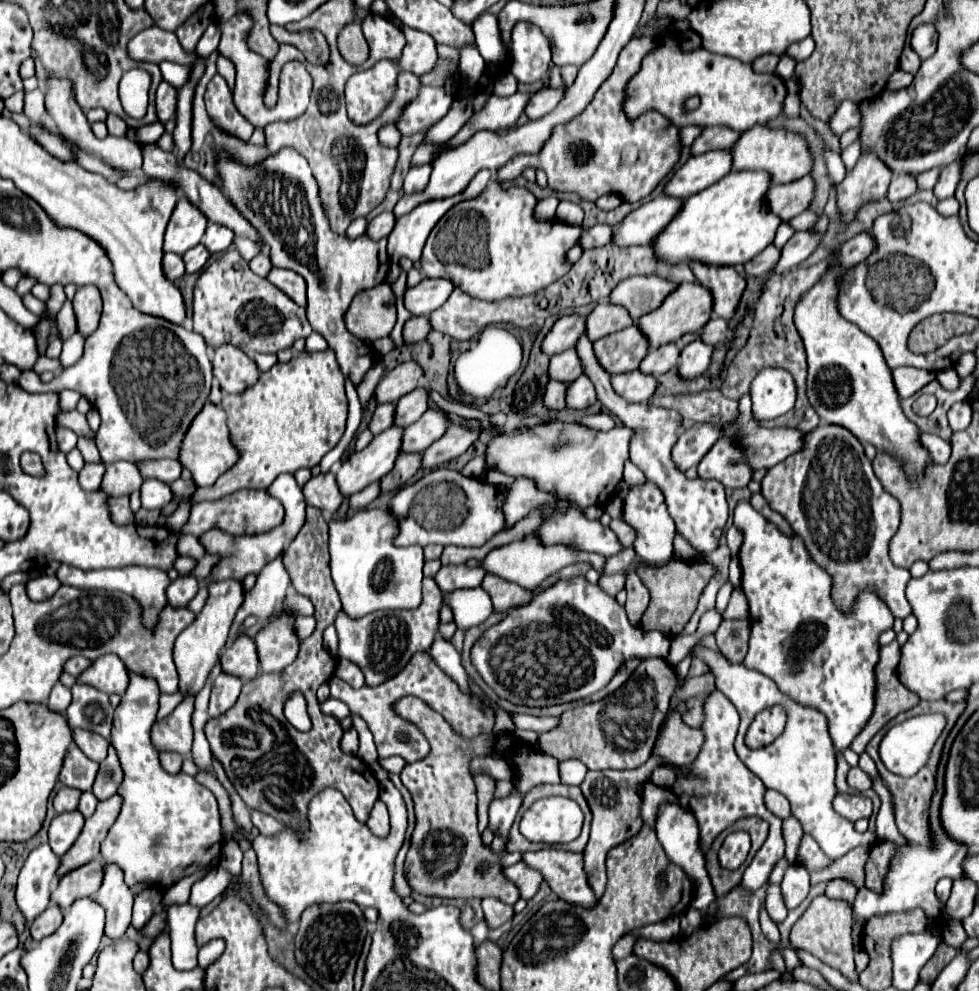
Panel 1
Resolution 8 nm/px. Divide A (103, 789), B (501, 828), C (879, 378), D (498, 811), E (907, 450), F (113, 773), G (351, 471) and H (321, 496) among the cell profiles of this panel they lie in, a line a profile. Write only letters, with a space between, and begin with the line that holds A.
A F
B D
C E
G
H

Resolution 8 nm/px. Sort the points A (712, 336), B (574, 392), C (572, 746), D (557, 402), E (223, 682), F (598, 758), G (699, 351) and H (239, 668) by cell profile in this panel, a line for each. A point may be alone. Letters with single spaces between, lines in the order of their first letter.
A
B
C F
D
E
G
H

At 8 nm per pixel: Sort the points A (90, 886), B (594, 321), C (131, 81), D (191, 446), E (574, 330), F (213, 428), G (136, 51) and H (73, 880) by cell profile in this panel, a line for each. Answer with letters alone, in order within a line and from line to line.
A H
B
C
D F
E
G

